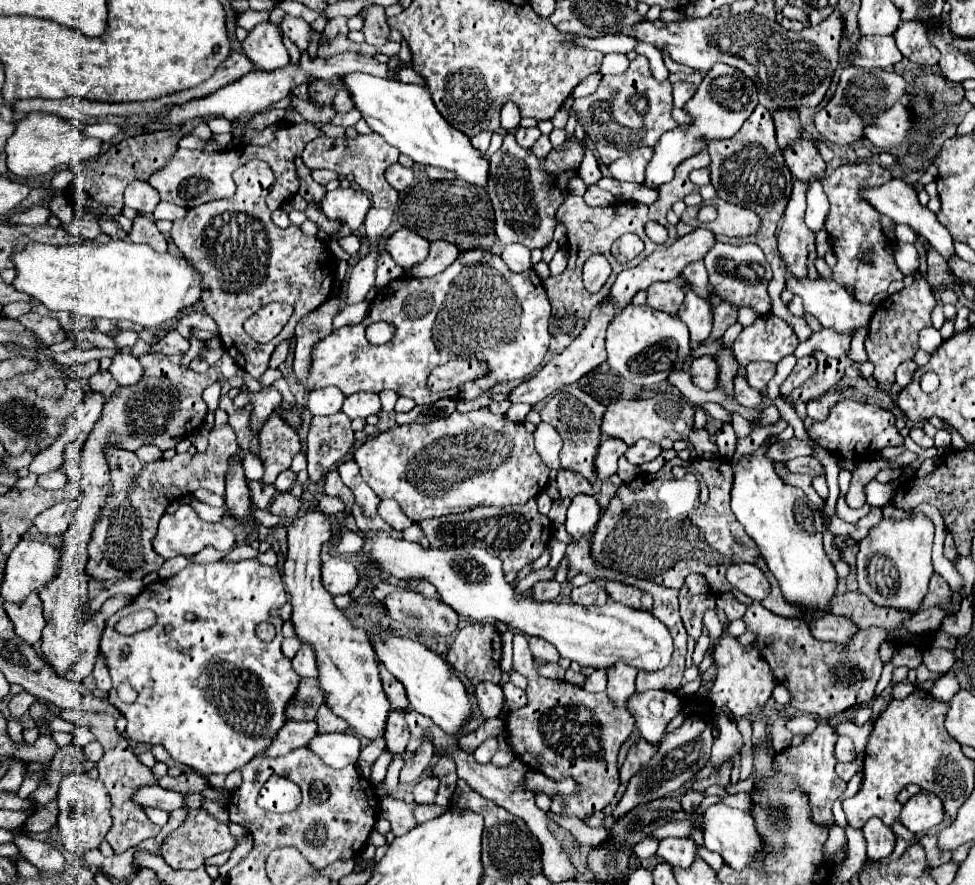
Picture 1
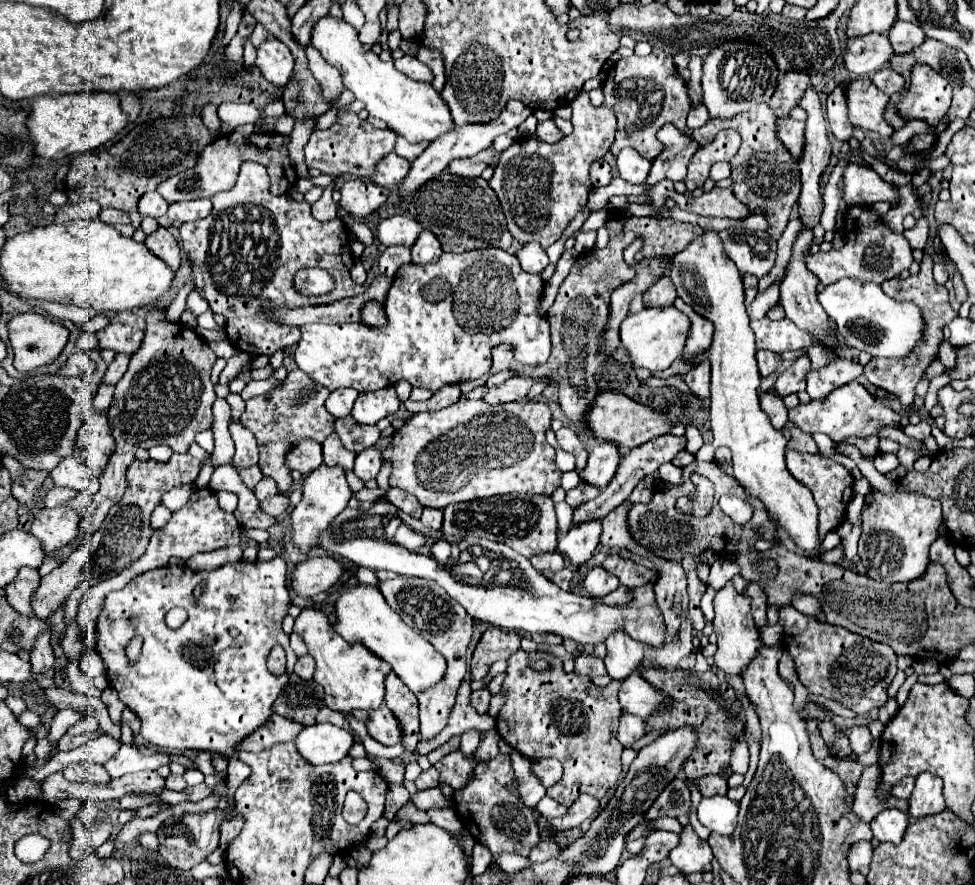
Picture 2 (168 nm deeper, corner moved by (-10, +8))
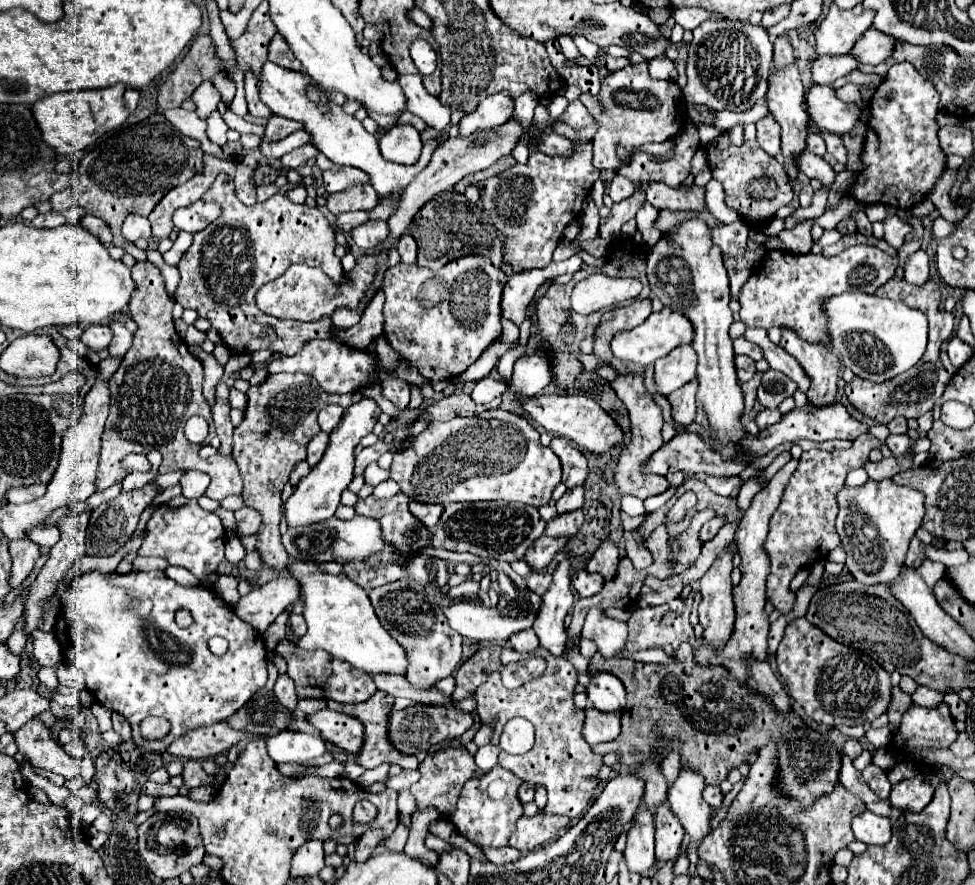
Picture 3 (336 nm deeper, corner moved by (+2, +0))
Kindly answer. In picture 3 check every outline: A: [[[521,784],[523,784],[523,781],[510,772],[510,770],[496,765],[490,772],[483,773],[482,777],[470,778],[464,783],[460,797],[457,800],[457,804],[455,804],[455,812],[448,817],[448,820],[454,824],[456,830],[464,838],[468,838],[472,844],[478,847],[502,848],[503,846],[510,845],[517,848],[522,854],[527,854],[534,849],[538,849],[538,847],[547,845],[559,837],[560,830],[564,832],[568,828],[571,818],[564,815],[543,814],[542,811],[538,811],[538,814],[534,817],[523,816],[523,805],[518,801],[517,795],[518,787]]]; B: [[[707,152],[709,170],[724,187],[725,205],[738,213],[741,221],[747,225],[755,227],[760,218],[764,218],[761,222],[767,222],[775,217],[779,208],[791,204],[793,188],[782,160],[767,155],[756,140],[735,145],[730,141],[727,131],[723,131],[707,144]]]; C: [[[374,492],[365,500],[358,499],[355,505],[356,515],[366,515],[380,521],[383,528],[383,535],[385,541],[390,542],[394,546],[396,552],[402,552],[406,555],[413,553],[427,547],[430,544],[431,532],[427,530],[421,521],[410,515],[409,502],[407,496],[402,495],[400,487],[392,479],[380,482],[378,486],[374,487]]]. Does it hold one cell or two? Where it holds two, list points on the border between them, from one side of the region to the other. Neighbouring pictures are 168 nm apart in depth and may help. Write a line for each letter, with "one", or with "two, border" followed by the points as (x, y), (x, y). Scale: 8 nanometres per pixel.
A: two, border (523, 817), (516, 823), (515, 830), (509, 837), (509, 844)
B: one
C: two, border (400, 493), (379, 499), (374, 498), (372, 495)

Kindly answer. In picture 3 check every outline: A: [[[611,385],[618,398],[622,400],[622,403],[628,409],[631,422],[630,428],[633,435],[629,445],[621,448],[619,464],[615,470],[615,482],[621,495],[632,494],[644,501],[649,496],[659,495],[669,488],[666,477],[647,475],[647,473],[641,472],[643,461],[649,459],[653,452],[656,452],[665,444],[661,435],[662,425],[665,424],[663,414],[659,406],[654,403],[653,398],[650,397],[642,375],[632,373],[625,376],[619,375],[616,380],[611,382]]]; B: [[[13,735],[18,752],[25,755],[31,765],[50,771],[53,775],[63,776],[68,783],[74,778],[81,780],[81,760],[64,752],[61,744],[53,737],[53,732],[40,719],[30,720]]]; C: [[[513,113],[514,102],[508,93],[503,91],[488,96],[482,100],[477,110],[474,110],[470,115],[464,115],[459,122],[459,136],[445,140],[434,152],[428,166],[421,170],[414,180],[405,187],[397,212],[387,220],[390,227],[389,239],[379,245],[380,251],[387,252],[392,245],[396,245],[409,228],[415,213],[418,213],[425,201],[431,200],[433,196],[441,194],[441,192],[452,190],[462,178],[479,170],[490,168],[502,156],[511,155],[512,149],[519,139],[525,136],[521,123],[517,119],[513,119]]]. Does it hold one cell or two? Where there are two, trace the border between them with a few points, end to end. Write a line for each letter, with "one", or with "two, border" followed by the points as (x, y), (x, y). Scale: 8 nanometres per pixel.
A: one
B: one
C: two, border (512, 119), (508, 119), (500, 126), (488, 130), (478, 131), (468, 136), (459, 136)

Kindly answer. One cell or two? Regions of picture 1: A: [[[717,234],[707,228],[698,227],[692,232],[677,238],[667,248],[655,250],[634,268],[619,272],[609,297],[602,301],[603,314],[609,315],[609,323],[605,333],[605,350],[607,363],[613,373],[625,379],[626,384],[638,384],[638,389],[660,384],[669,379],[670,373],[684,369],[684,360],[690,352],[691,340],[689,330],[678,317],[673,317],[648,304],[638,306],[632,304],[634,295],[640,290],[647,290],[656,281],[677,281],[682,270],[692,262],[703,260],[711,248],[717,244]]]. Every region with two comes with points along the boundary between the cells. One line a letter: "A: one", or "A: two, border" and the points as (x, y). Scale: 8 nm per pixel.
A: two, border (609, 297), (620, 307), (631, 301)

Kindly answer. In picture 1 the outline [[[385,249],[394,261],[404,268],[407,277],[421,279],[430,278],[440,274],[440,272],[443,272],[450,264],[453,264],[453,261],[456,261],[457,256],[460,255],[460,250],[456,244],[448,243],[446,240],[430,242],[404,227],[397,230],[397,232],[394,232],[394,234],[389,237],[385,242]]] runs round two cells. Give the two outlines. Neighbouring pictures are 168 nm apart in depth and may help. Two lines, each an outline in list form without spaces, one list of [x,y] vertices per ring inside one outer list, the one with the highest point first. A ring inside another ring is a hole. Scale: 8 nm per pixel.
[[[402,227],[385,242],[385,249],[404,271],[426,260],[431,242]]]
[[[446,240],[433,241],[426,260],[421,261],[414,268],[408,269],[407,277],[425,279],[436,276],[453,264],[459,255],[460,250],[456,244],[448,243]]]

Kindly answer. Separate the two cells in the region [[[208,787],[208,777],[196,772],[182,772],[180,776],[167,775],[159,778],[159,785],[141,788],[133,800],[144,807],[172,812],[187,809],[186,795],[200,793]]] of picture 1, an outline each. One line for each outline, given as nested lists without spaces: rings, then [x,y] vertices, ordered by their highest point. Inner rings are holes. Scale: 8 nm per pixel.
[[[182,772],[180,776],[163,776],[159,778],[159,785],[167,790],[173,790],[182,794],[200,793],[210,787],[208,777],[196,772]]]
[[[152,785],[141,788],[133,800],[144,807],[160,808],[166,812],[187,809],[186,795],[173,790],[167,790],[160,785]]]

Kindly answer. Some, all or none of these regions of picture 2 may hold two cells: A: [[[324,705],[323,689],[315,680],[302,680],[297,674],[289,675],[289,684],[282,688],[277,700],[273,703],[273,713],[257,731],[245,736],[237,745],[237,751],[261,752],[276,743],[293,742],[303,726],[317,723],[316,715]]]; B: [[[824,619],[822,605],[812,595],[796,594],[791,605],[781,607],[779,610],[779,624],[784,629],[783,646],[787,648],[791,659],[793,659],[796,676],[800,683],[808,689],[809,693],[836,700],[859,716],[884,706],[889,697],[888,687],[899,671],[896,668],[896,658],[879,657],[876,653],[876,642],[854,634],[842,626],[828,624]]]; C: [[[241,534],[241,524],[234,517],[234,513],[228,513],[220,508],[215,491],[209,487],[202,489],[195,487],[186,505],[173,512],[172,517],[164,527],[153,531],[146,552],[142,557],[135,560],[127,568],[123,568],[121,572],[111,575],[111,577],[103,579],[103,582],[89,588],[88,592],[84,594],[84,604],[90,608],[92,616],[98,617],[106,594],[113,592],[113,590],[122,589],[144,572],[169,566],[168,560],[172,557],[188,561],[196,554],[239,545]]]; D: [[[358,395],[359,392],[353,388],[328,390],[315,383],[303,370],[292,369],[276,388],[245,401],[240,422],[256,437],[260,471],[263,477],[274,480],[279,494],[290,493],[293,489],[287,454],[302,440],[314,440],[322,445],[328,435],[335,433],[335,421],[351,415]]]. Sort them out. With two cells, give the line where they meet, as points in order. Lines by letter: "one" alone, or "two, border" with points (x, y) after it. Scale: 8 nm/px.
A: two, border (272, 713), (278, 713), (303, 725)
B: two, border (790, 605), (803, 613), (811, 614), (823, 620)
C: one
D: two, border (331, 391), (325, 399), (324, 405), (337, 418)

